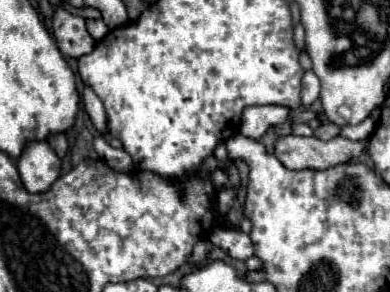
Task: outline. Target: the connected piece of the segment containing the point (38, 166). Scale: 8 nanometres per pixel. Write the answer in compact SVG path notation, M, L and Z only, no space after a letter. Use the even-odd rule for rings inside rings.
M46 140L26 142L16 166L28 192L46 192L60 176L60 158Z

